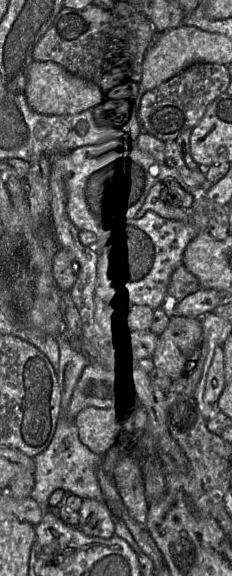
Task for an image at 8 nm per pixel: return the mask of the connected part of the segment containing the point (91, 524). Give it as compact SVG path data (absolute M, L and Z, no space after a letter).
M83 499L78 511L78 528L87 536L110 539L115 536L115 518L109 506L95 499Z

